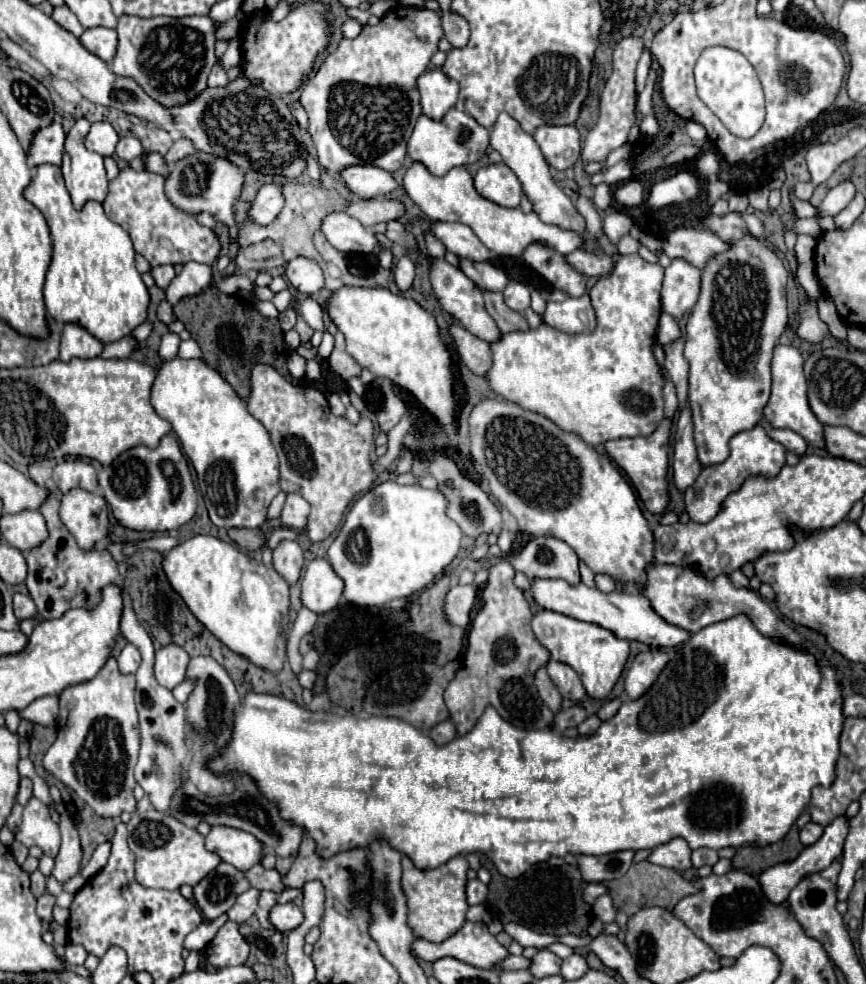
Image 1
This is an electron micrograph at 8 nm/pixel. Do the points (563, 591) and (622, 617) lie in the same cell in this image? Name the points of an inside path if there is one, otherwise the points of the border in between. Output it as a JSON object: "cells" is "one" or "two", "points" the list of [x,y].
{"cells":"one","points":[[616,614]]}

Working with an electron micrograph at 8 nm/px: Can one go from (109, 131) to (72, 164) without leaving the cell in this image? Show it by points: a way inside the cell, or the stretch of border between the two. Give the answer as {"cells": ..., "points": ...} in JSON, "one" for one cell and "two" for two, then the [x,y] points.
{"cells":"two","points":[[92,123],[91,129],[84,139],[85,148],[104,157]]}

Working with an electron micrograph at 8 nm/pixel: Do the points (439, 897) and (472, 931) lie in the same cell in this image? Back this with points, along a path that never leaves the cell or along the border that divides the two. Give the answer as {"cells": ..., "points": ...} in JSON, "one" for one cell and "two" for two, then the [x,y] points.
{"cells":"two","points":[[416,939],[420,938],[421,940],[434,943],[444,942],[449,936],[453,936],[457,930],[460,930],[466,921]]}

